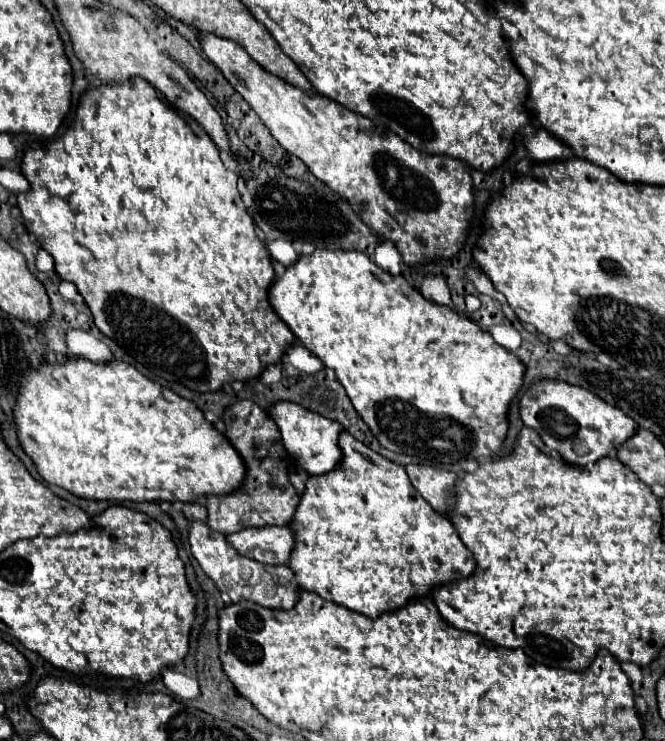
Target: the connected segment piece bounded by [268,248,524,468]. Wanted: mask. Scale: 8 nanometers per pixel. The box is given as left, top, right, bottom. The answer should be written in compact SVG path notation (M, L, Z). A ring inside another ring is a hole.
M320 248L308 256L298 256L298 260L290 264L282 276L276 276L272 286L268 288L268 300L272 308L276 310L276 314L288 324L288 328L298 338L298 342L302 342L314 356L318 356L326 368L332 368L336 372L336 378L348 392L356 412L362 416L362 420L368 424L368 428L372 430L372 434L378 438L378 442L384 448L392 452L416 456L418 462L438 466L438 468L448 468L450 464L462 458L474 458L474 460L490 458L494 452L502 448L502 442L508 430L508 418L506 418L508 404L522 386L524 364L512 352L496 344L494 338L488 332L484 332L480 326L476 326L472 320L462 318L458 312L454 312L448 306L440 306L440 304L424 300L422 294L410 282L406 282L404 276L392 276L390 272L384 272L366 254L358 250Z

